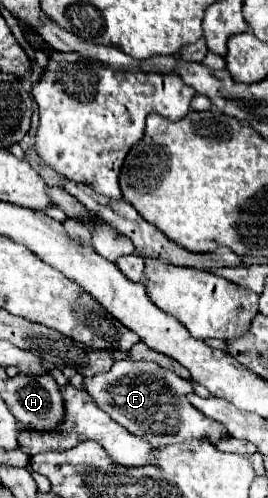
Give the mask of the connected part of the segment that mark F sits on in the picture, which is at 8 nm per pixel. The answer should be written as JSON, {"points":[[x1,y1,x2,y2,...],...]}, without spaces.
{"points":[[126,359,116,361,110,371,84,379,84,391,88,391,92,401,116,423,120,423,132,435,146,439,152,447,166,447,186,439,208,439,212,445,216,445,228,437,222,423,206,417,186,399,190,393,194,393,192,383,178,377,174,371,162,369,158,363]]}

